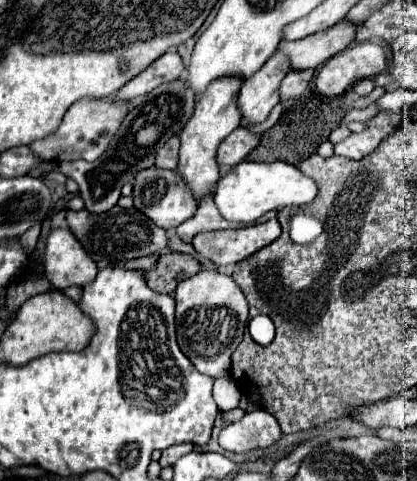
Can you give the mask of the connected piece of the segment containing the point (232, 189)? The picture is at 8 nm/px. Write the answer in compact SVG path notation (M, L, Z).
M243 161L235 169L231 169L223 179L219 179L215 187L215 205L225 219L249 225L249 223L255 223L261 215L265 215L271 209L279 211L291 205L307 205L317 197L317 193L319 193L317 183L311 177L303 175L291 163Z

